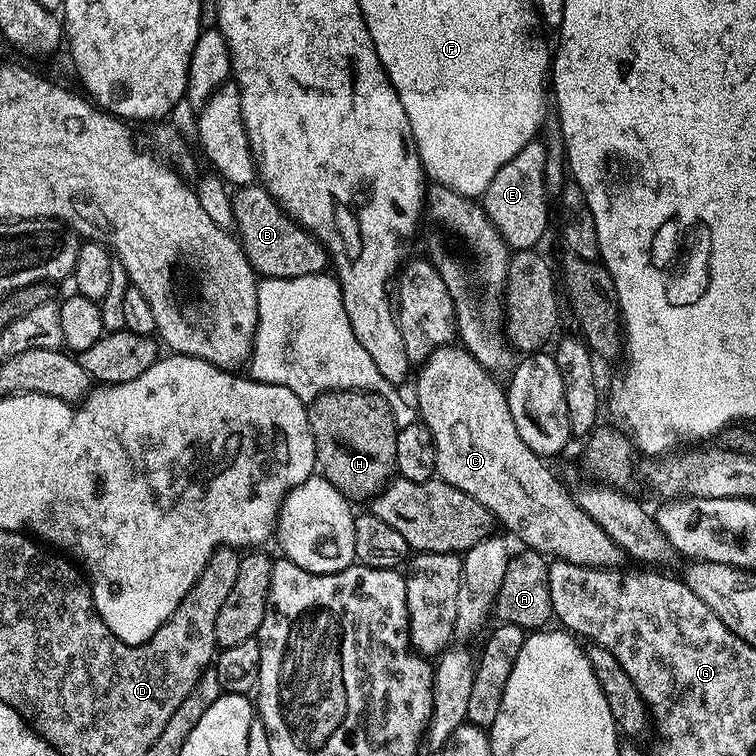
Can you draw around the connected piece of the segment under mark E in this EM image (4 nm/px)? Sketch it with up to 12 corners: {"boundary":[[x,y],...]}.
{"boundary":[[528,144],[486,186],[482,207],[512,250],[544,236],[546,152]]}

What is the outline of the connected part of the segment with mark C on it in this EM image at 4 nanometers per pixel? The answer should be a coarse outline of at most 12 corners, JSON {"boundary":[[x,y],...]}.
{"boundary":[[467,347],[424,362],[435,475],[525,549],[619,569],[625,551],[518,438]]}

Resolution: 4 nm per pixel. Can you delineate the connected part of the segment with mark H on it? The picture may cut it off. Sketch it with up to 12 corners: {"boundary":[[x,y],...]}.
{"boundary":[[378,393],[308,408],[319,471],[349,501],[397,475],[398,425]]}

